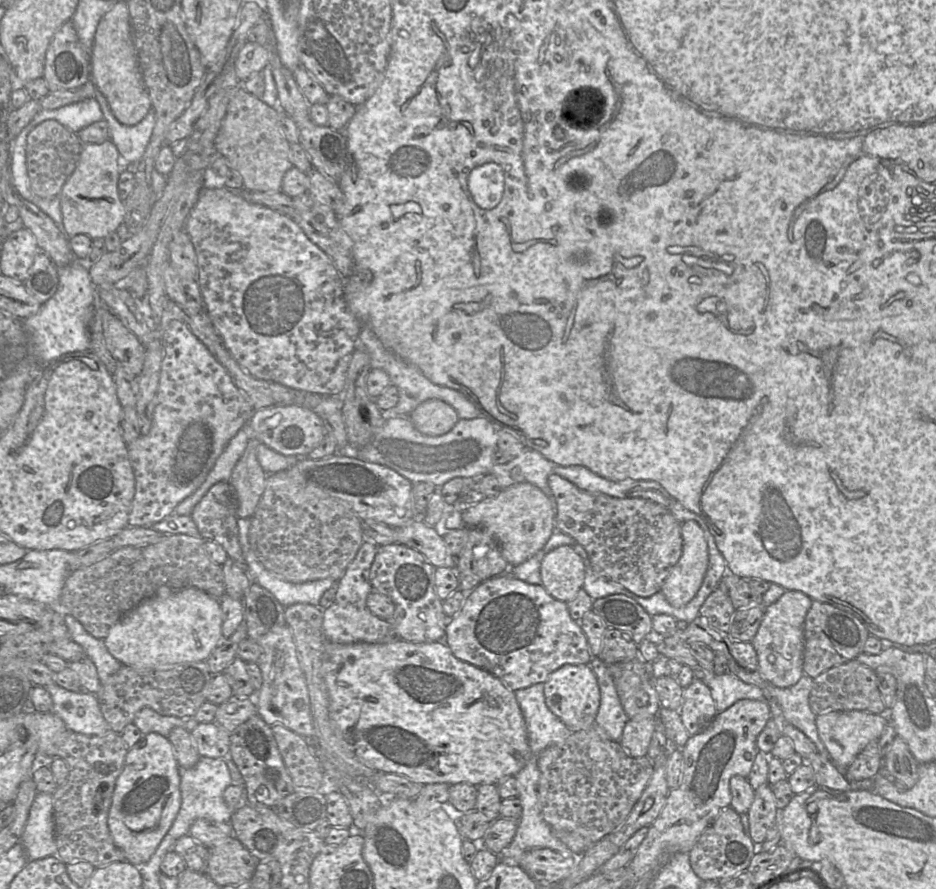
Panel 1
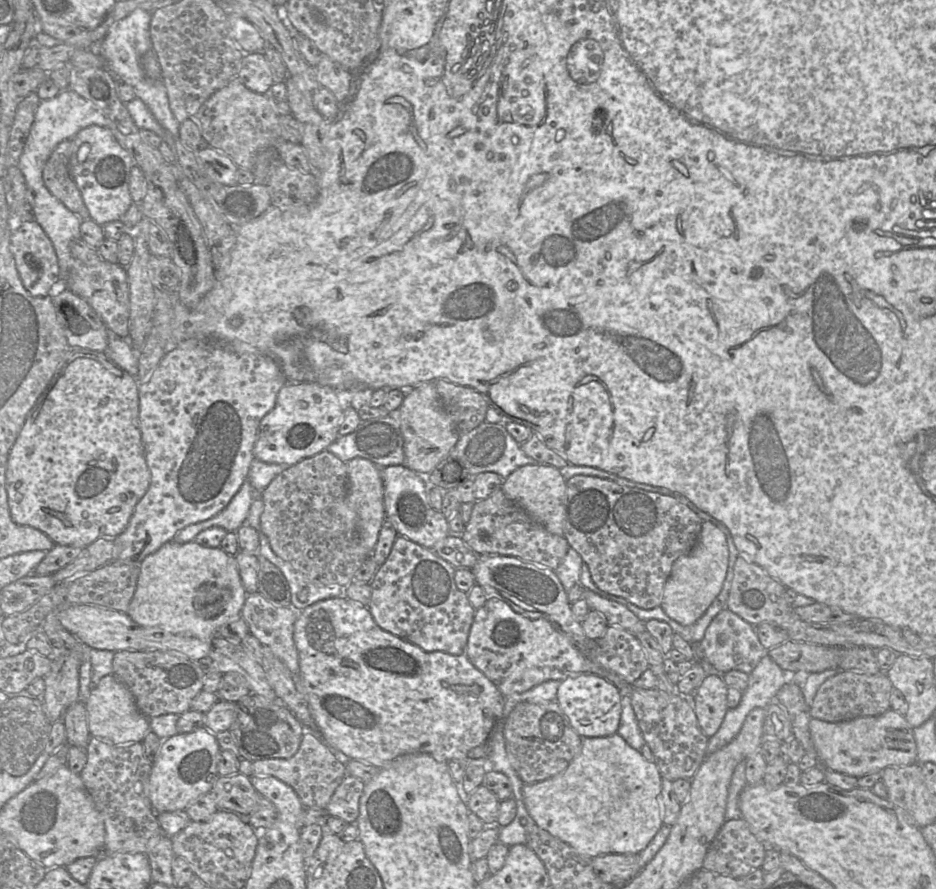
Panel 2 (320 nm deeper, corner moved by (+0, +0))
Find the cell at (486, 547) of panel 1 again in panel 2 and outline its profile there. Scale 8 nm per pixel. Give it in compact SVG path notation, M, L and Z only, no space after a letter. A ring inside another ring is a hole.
M502 489L484 500L476 500L462 539L477 554L498 554L518 557L522 561L555 570L570 545L564 536L548 532L518 504L508 499Z

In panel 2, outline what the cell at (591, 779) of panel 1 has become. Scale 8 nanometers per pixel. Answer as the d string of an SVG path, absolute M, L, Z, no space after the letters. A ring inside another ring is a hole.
M557 701L518 703L504 721L504 737L512 765L524 784L540 782L563 772L579 753L583 739L571 726Z

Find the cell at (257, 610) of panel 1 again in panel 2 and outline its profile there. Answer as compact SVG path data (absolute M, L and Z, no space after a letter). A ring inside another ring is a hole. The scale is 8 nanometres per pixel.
M257 556L257 592L273 605L289 607L291 592L286 577L265 557Z

